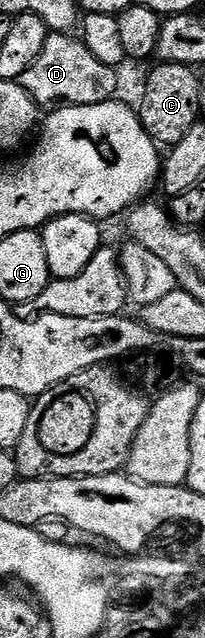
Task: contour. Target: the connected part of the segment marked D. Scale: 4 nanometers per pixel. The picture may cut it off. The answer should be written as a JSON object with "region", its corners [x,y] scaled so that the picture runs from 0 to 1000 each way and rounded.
{"region":[[[249,52],[210,64],[210,83],[171,89],[151,108],[102,118],[93,129],[185,169],[273,171],[537,160],[566,150],[551,147],[571,143],[571,116],[556,107],[468,94],[395,60],[337,52]]]}

